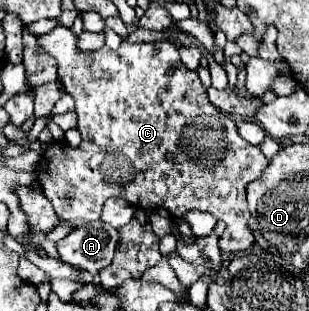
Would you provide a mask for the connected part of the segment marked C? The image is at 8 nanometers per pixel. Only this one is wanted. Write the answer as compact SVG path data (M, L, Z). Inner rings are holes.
M56 26L48 34L38 36L40 48L58 62L58 80L76 100L78 132L82 134L82 142L76 148L66 142L52 142L38 164L42 190L60 220L70 220L78 226L100 220L106 198L122 198L142 210L166 208L174 218L182 218L188 210L202 210L226 222L226 230L220 236L222 252L246 252L254 244L254 236L248 228L246 186L258 180L268 166L260 148L246 142L238 134L236 122L210 104L198 74L180 62L178 48L172 42L122 42L116 52L104 46L84 54L76 50L76 40L72 30L64 26Z

